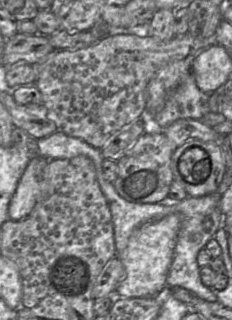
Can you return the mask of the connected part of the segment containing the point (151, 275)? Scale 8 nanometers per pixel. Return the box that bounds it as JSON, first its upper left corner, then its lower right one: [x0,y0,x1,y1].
[115,214,180,298]

